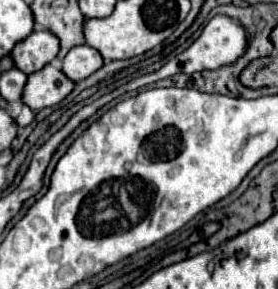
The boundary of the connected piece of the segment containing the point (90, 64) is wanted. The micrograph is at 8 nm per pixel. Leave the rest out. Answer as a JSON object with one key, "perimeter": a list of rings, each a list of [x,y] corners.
{"perimeter":[[[87,44],[71,48],[63,60],[63,72],[73,82],[89,78],[101,66],[103,66],[103,56],[99,56],[99,52],[95,52],[95,48],[87,48]]]}

